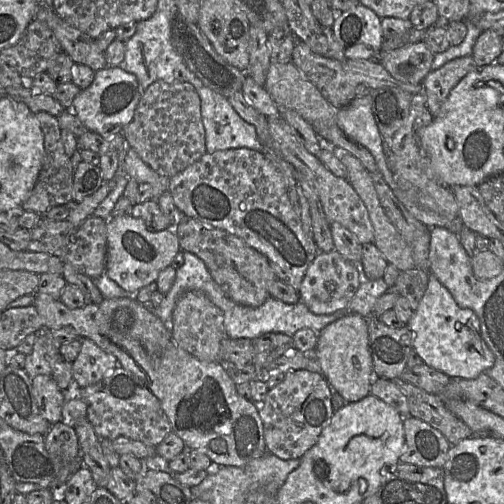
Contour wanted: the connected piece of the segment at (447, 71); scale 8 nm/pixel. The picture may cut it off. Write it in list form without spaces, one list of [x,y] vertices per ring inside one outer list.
[[[471,55],[453,59],[436,70],[431,70],[423,80],[427,109],[436,117],[451,91],[469,72],[479,67]]]

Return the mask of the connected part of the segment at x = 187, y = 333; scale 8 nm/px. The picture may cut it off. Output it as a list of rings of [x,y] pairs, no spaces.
[[[200,291],[185,292],[178,299],[172,316],[171,335],[180,348],[206,362],[220,362],[221,343],[229,338],[223,312]]]

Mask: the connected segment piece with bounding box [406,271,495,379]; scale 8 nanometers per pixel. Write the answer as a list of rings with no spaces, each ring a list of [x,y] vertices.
[[[431,271],[428,274],[427,290],[406,325],[412,333],[412,348],[425,365],[451,379],[474,379],[495,362],[482,337],[479,319],[472,310],[460,307]]]

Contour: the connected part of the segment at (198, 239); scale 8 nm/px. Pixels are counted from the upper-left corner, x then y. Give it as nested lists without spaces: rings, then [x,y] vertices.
[[[186,218],[177,224],[175,233],[181,251],[198,256],[215,282],[232,301],[244,306],[259,307],[270,297],[268,285],[276,278],[275,272],[268,259],[241,238],[194,218]]]

